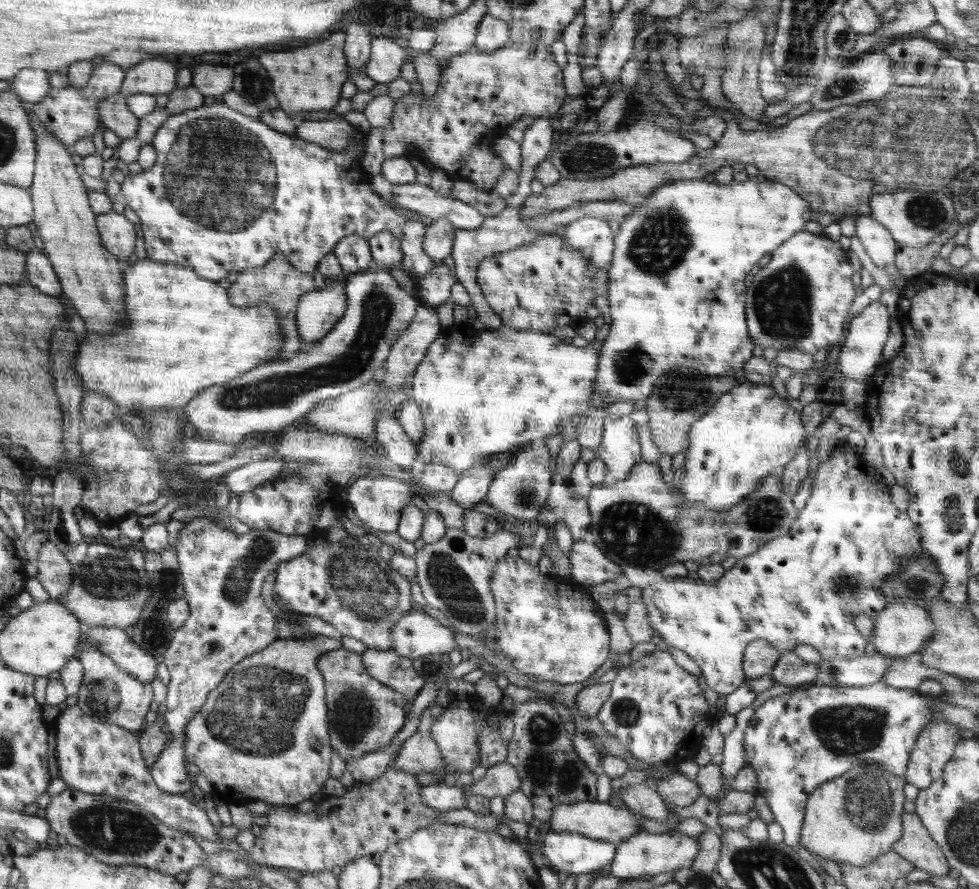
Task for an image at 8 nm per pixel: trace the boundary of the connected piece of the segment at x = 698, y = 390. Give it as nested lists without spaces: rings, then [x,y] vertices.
[[[680,366],[674,370],[670,368],[662,374],[653,386],[652,394],[646,399],[645,409],[652,441],[660,449],[660,453],[673,456],[685,452],[689,444],[690,428],[694,422],[706,414],[723,394],[738,384],[739,381],[734,376],[710,377],[686,366]]]

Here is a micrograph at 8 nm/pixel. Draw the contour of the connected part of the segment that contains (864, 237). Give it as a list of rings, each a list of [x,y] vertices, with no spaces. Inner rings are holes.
[[[862,215],[855,219],[856,239],[862,243],[872,262],[885,268],[895,262],[899,247],[891,232],[871,215]]]

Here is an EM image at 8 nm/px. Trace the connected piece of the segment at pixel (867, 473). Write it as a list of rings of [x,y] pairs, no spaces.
[[[834,451],[832,455],[824,462],[819,464],[818,471],[815,473],[812,480],[812,496],[808,498],[806,506],[802,508],[800,514],[793,525],[789,528],[789,533],[782,538],[774,538],[773,541],[762,545],[757,552],[750,554],[750,557],[738,559],[736,564],[730,570],[726,570],[724,575],[715,582],[705,581],[702,579],[689,579],[688,577],[662,578],[659,577],[656,582],[652,582],[650,586],[641,589],[642,602],[646,604],[646,620],[653,630],[653,634],[659,634],[668,646],[674,646],[683,650],[693,658],[696,664],[701,668],[701,675],[706,679],[706,684],[722,696],[728,696],[734,692],[745,679],[743,671],[743,654],[749,642],[758,639],[766,639],[779,653],[792,651],[795,646],[800,644],[809,644],[814,646],[822,655],[824,660],[834,657],[859,657],[865,653],[865,648],[868,640],[866,640],[860,632],[854,627],[852,622],[852,614],[868,614],[874,618],[886,606],[883,592],[881,592],[882,581],[885,581],[892,574],[898,572],[898,564],[901,562],[910,562],[914,556],[924,554],[925,551],[921,547],[921,538],[917,533],[916,526],[906,516],[904,512],[900,512],[892,502],[890,502],[890,488],[884,484],[882,476],[876,472],[876,468],[872,466],[848,466],[846,464],[846,454],[844,452]]]

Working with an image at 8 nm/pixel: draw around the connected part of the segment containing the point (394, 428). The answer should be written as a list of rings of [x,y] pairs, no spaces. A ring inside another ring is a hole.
[[[382,411],[380,420],[376,422],[375,441],[385,451],[385,456],[398,464],[402,470],[417,470],[418,446],[409,440],[401,423],[388,411]]]

